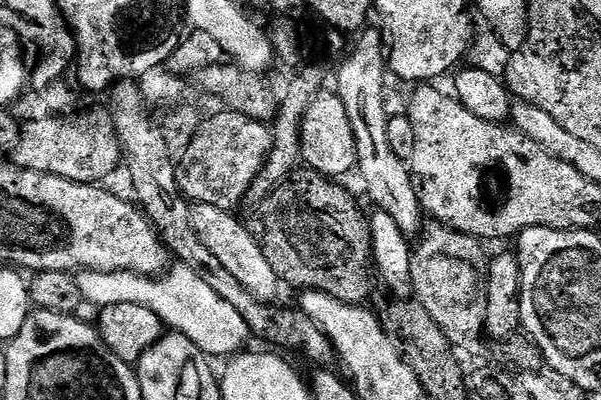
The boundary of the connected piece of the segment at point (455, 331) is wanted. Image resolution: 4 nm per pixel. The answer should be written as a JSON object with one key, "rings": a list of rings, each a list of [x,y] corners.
{"rings":[[[433,225],[429,231],[429,236],[426,237],[425,243],[421,243],[412,248],[411,254],[413,256],[413,295],[416,302],[423,305],[423,309],[427,309],[427,313],[431,313],[431,317],[435,317],[435,325],[439,325],[439,329],[443,329],[443,333],[453,344],[454,348],[462,349],[461,347],[473,347],[480,341],[481,335],[486,334],[485,322],[487,321],[487,301],[489,300],[489,261],[490,256],[485,255],[482,240],[474,239],[472,235],[464,235],[458,231],[452,231],[449,227],[442,227],[440,225]]]}

